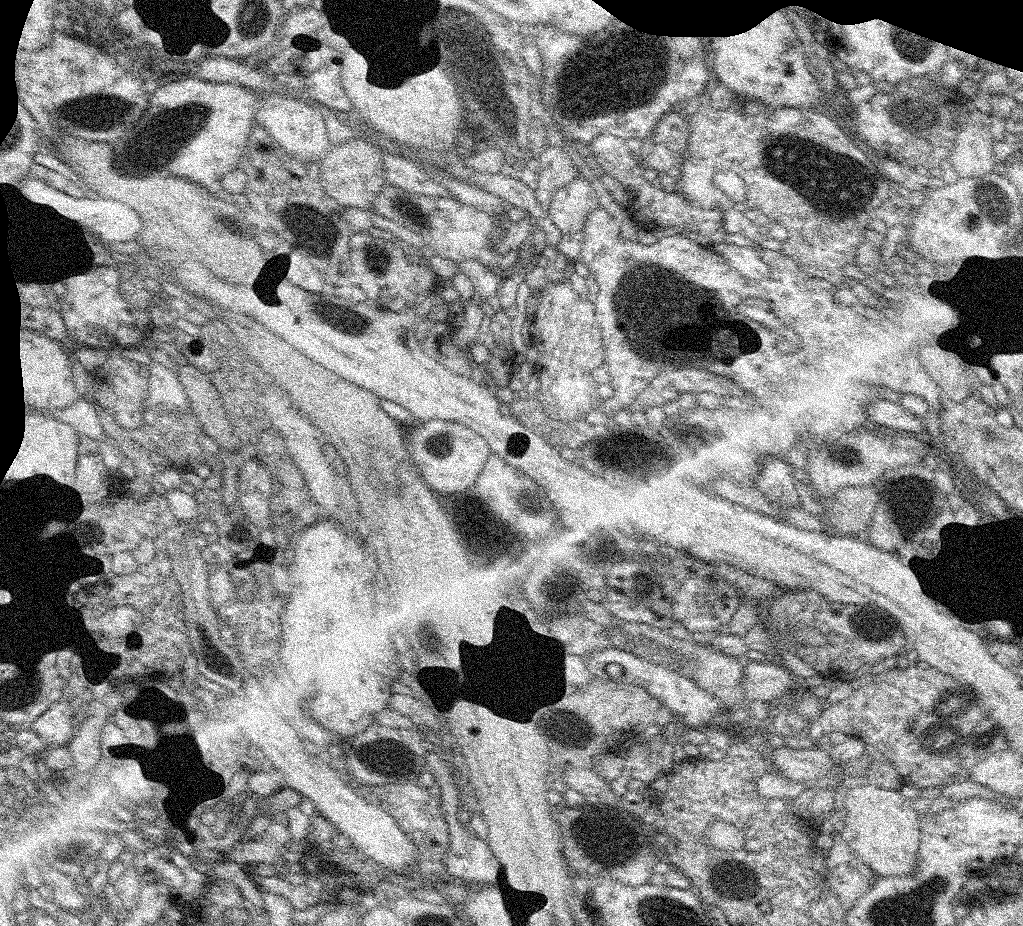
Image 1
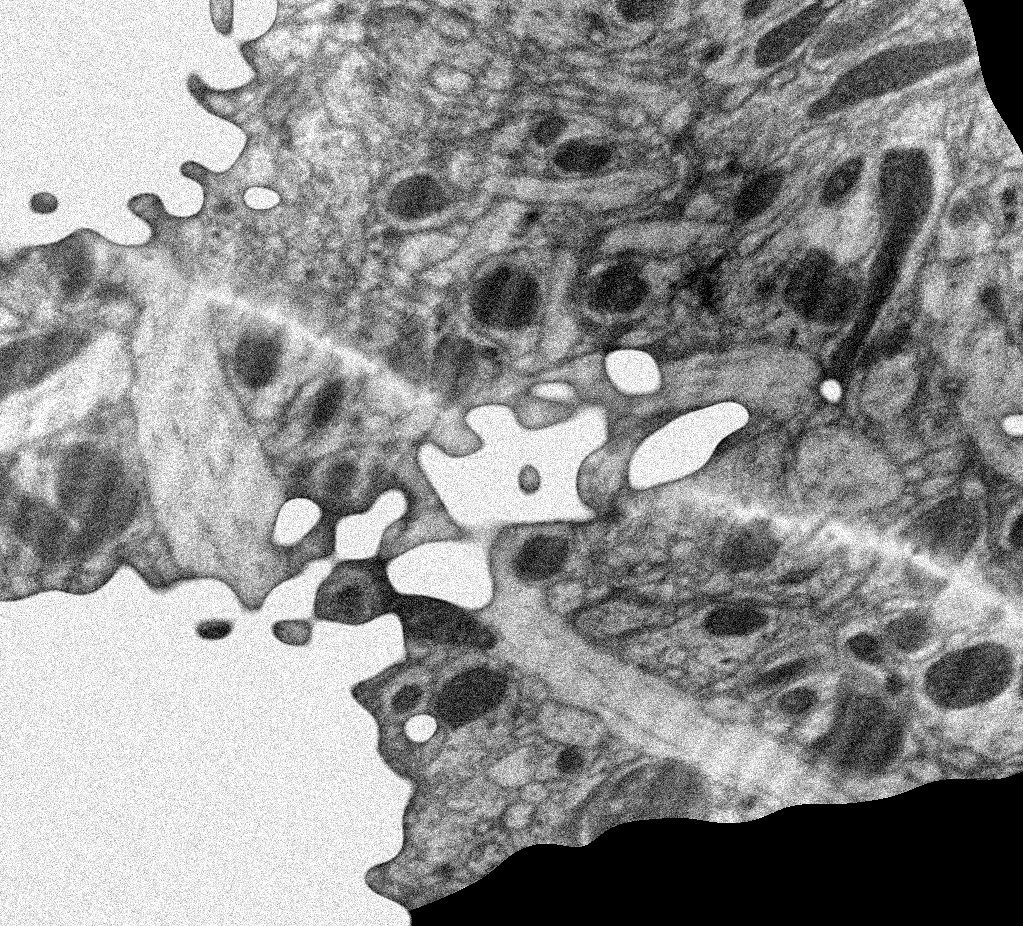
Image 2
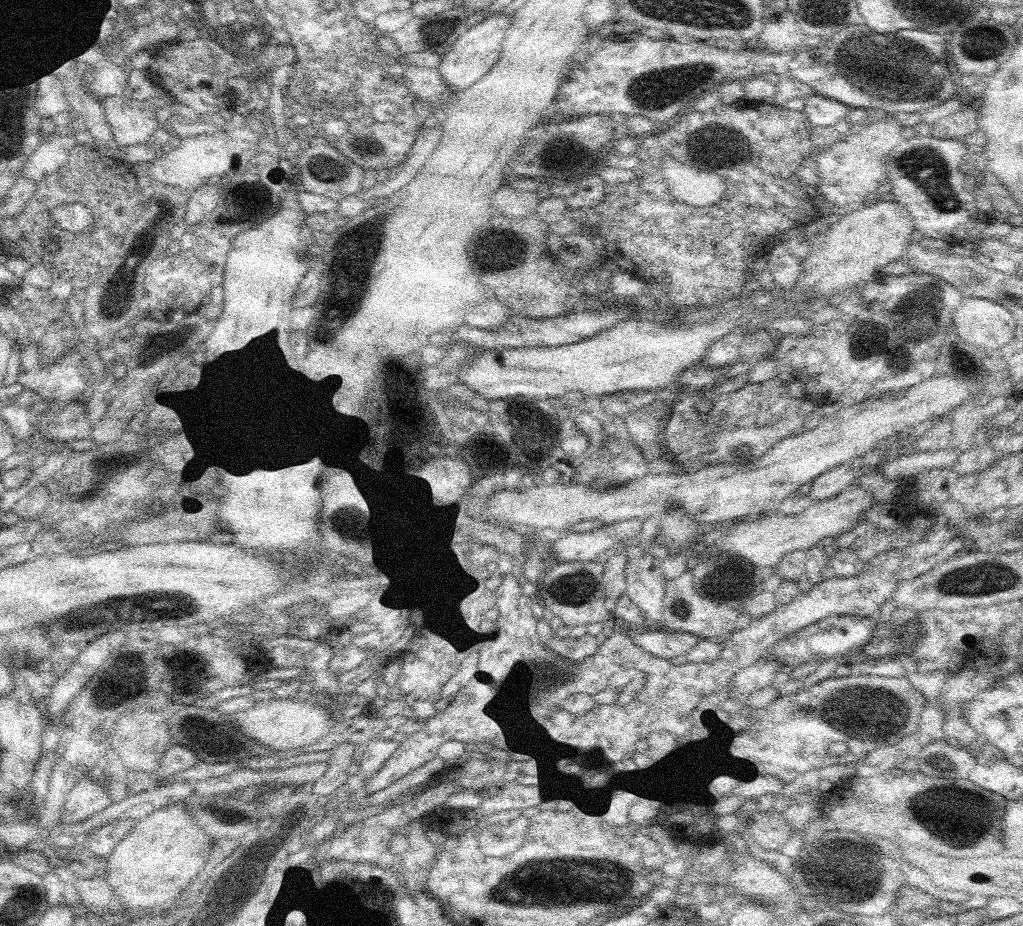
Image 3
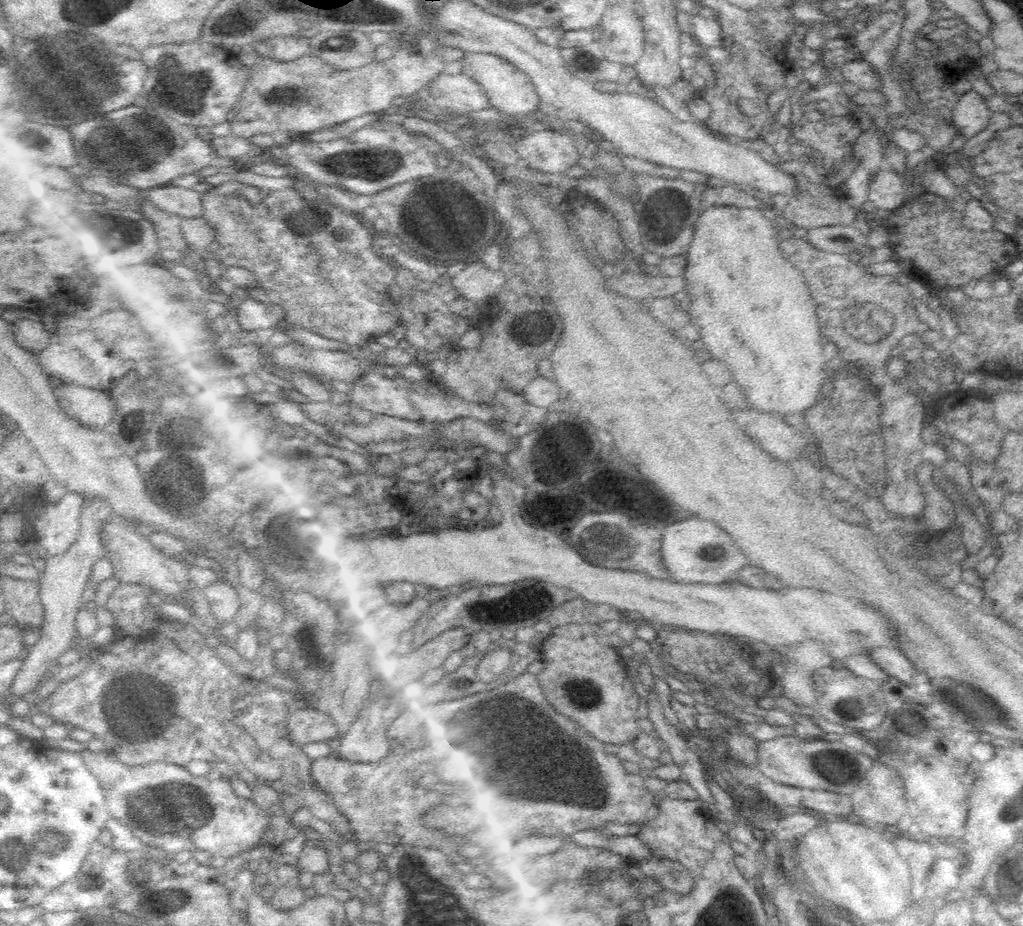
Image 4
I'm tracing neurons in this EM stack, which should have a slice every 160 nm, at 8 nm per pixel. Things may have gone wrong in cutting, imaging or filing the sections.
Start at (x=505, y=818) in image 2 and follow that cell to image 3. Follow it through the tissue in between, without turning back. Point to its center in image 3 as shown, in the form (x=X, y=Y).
(x=365, y=9)

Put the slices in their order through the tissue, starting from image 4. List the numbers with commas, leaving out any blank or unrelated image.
4, 1, 3, 2

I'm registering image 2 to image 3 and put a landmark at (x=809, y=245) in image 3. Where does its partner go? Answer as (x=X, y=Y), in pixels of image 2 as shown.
(x=764, y=410)

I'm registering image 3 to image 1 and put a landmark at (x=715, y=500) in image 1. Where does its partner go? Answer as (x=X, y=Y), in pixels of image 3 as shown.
(x=588, y=527)

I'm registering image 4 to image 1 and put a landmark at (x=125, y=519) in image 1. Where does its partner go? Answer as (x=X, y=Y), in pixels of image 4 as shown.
(x=1009, y=332)

